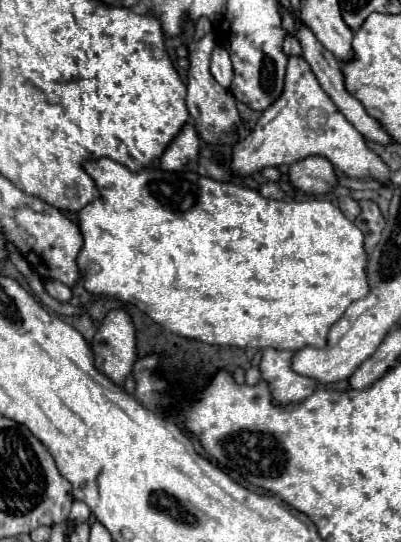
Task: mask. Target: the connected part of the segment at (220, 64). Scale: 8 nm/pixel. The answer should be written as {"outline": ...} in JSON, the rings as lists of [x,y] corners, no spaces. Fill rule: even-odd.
{"outline":[[[217,46],[213,50],[213,56],[211,56],[211,74],[215,76],[215,80],[223,88],[229,88],[229,84],[233,80],[233,66],[231,66],[231,58],[229,58],[227,50],[221,48],[221,46]]]}

